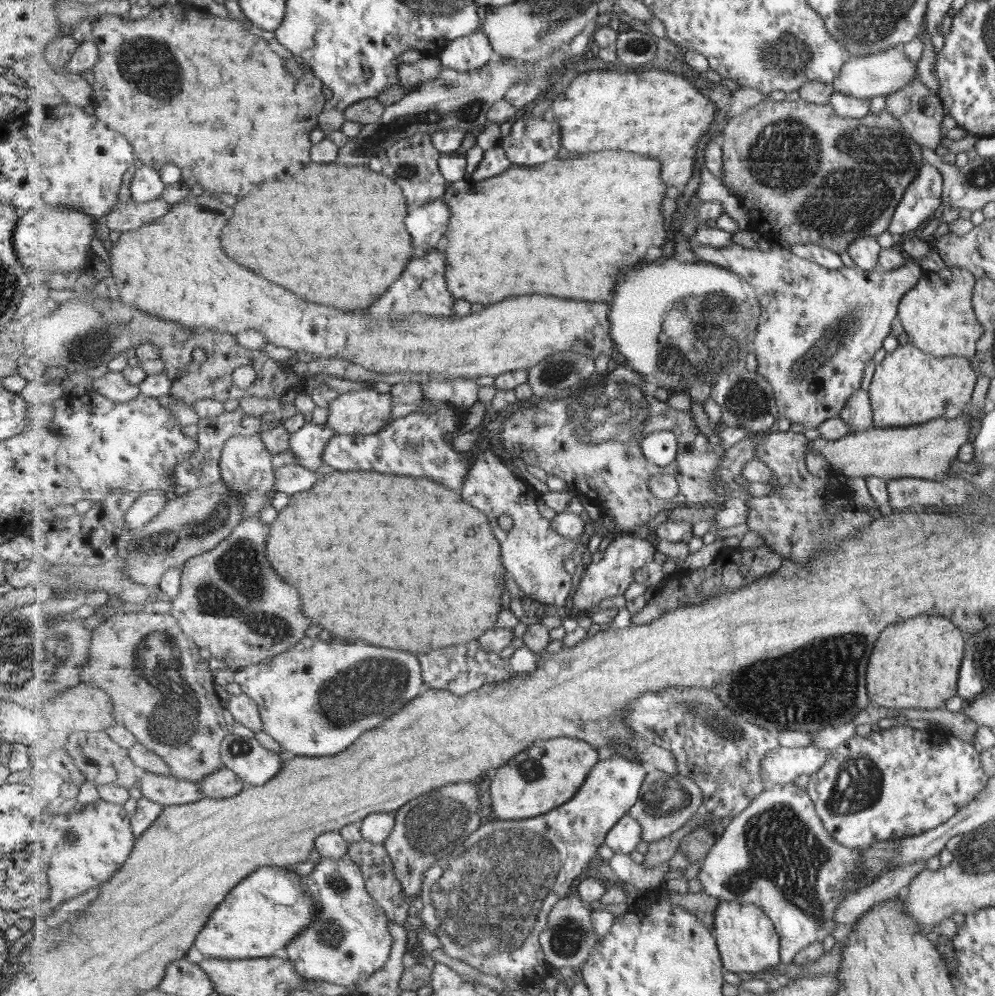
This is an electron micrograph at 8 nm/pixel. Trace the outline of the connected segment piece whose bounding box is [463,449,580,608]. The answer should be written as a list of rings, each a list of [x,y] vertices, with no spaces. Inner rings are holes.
[[[490,449],[475,455],[463,490],[465,500],[469,500],[469,504],[473,504],[489,517],[491,528],[501,543],[503,564],[521,593],[537,601],[540,607],[548,604],[569,608],[575,591],[573,578],[576,578],[577,574],[565,570],[565,560],[572,558],[571,552],[580,547],[577,540],[568,541],[565,536],[555,531],[551,520],[541,516],[537,506],[539,491],[511,472],[504,459],[497,456],[495,450]],[[503,514],[507,514],[513,520],[512,528],[507,531],[501,530],[499,526],[499,516]]]

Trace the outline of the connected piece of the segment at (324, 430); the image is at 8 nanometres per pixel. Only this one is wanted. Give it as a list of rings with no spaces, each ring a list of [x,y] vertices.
[[[312,422],[293,432],[290,440],[290,451],[295,455],[296,464],[313,472],[324,473],[323,450],[327,442],[337,434],[327,424],[318,425]]]

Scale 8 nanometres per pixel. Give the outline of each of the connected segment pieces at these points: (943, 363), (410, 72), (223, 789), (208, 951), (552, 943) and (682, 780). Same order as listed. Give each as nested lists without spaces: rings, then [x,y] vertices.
[[[907,342],[898,344],[892,352],[886,352],[874,367],[874,374],[869,386],[871,405],[874,408],[873,428],[890,429],[893,427],[916,426],[943,417],[951,420],[961,415],[968,406],[975,388],[978,373],[971,358],[958,356],[933,357]]]
[[[427,57],[413,63],[401,64],[399,66],[399,84],[406,92],[417,88],[423,82],[429,82],[433,78],[439,78],[443,72],[442,60],[440,58]]]
[[[227,767],[209,773],[209,776],[197,783],[201,786],[205,797],[215,799],[231,798],[245,789],[243,780],[237,776],[237,772],[233,772],[233,769]]]
[[[265,866],[241,880],[232,892],[217,906],[211,919],[197,937],[195,948],[204,957],[221,959],[252,959],[275,957],[282,953],[307,925],[313,923],[313,917],[319,911],[319,904],[310,896],[305,886],[304,876],[298,876],[291,869],[283,866]]]
[[[576,894],[567,896],[553,907],[549,915],[549,928],[541,933],[541,946],[551,966],[557,969],[571,966],[574,970],[581,968],[591,958],[599,936],[593,930],[593,910]]]
[[[657,769],[646,774],[639,795],[641,795],[639,800],[627,813],[639,822],[641,841],[649,844],[672,835],[676,830],[683,828],[701,804],[706,806],[703,788],[695,780],[679,774],[670,775],[669,772]]]

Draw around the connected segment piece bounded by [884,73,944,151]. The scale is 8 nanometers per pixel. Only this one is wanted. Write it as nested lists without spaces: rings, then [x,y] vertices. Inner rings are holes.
[[[919,74],[913,76],[913,80],[897,90],[897,92],[889,92],[885,96],[885,111],[891,113],[891,116],[897,117],[901,121],[901,125],[904,126],[909,132],[909,136],[912,140],[920,145],[920,148],[925,150],[935,151],[937,146],[940,145],[940,140],[943,138],[941,134],[941,120],[943,120],[943,107],[941,107],[941,101],[939,97],[934,95],[920,81]]]

